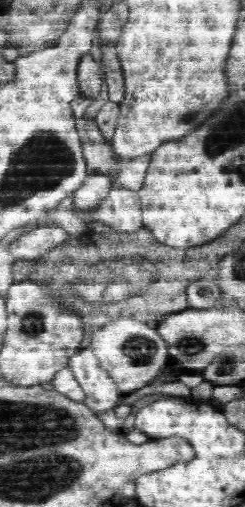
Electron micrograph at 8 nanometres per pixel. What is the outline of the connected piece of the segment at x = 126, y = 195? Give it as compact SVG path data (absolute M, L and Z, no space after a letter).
M113 186L111 192L101 202L101 205L85 219L100 221L110 229L130 233L144 228L139 207L139 194L137 191L124 190Z

